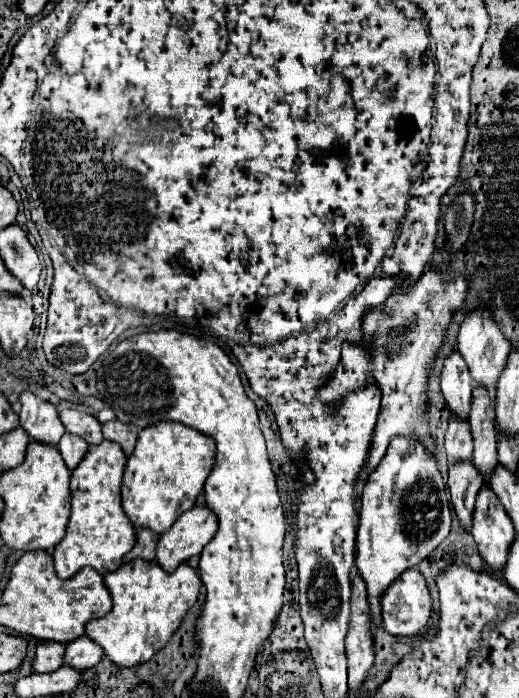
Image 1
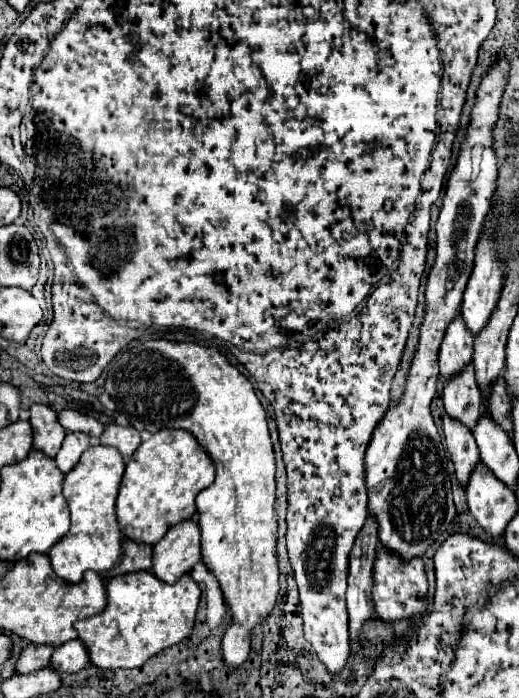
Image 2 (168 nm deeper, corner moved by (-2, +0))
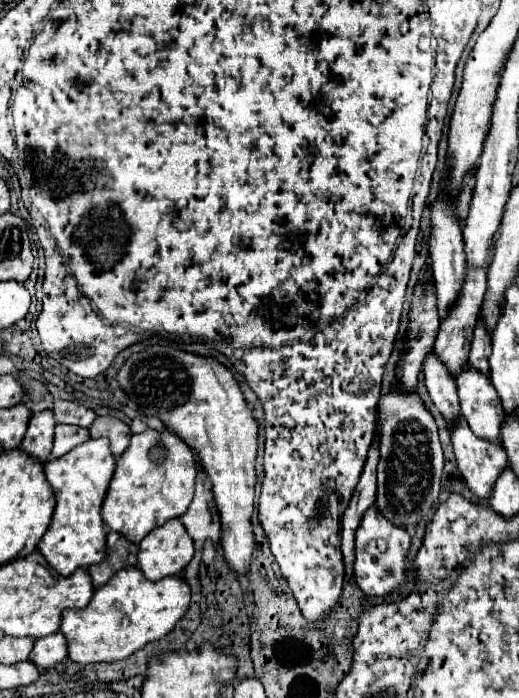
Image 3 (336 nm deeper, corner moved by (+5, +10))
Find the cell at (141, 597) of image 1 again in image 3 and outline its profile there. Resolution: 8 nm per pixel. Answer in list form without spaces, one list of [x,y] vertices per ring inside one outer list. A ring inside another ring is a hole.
[[[124,566],[118,570],[104,586],[96,588],[92,602],[82,610],[64,610],[60,632],[64,632],[68,640],[68,658],[78,664],[94,664],[94,662],[118,662],[144,648],[148,642],[160,640],[174,630],[178,620],[190,606],[190,586],[186,580],[178,576],[170,576],[158,582],[148,580],[140,568]]]

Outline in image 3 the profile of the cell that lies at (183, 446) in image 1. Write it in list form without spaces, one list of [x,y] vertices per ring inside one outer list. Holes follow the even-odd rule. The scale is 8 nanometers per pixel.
[[[148,428],[142,434],[132,436],[130,446],[118,458],[118,468],[114,472],[114,478],[108,486],[108,492],[102,504],[102,518],[114,532],[120,532],[124,538],[138,544],[150,530],[162,526],[172,518],[180,518],[188,510],[194,498],[194,484],[196,484],[196,464],[188,446],[170,430]]]

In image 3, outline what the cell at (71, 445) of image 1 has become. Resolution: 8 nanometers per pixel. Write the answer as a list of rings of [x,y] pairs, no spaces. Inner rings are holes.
[[[58,424],[56,426],[56,438],[54,438],[54,450],[52,456],[60,458],[66,452],[70,452],[72,448],[80,446],[82,442],[86,442],[90,438],[86,428],[80,426],[70,426],[70,424]]]

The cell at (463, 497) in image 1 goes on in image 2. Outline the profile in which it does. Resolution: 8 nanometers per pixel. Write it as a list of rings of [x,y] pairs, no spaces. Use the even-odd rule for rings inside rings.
[[[443,416],[443,434],[447,442],[447,450],[455,464],[455,476],[461,484],[467,484],[475,464],[479,462],[479,450],[473,434],[459,424],[459,420],[451,420],[451,416]]]

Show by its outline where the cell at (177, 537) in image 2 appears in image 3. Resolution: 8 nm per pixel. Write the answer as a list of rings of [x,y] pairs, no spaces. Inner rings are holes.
[[[178,518],[152,530],[138,544],[138,566],[148,580],[178,574],[194,556],[194,544]]]

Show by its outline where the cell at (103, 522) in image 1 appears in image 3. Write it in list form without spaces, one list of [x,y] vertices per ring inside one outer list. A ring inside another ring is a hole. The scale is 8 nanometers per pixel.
[[[108,438],[86,440],[62,458],[52,458],[44,464],[46,478],[56,494],[56,510],[48,532],[42,536],[38,550],[46,562],[62,576],[72,574],[76,568],[88,568],[104,560],[106,554],[106,524],[100,516],[102,502],[116,468],[114,454],[110,452]]]

